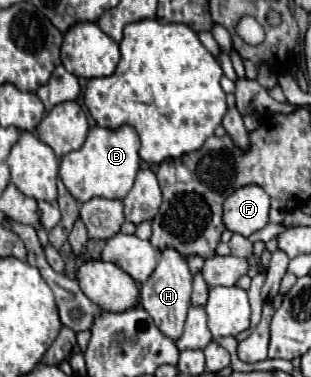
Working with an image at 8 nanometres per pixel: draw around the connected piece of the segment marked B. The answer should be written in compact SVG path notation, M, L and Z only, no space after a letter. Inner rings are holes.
M103 127L89 129L89 135L81 149L67 153L59 165L59 177L65 183L67 191L81 203L103 197L103 199L123 199L129 189L133 187L135 175L141 167L139 151L139 137L135 129L121 127L117 131L109 131Z

